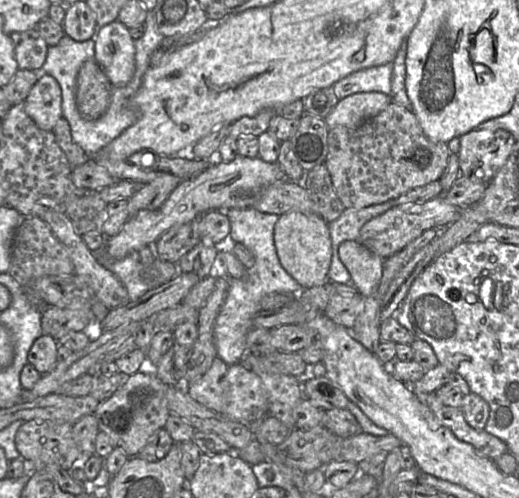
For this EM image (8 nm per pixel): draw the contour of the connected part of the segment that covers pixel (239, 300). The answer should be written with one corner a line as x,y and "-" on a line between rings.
253,208
228,209
230,221
228,242
247,248
255,258
254,265
240,279
230,278
225,302
215,320
213,330
217,357
228,366
239,364
247,354
246,336
253,328
253,319
261,311
261,300
270,294
298,294
301,286
281,266
274,246
274,227
279,219
275,214
259,212

